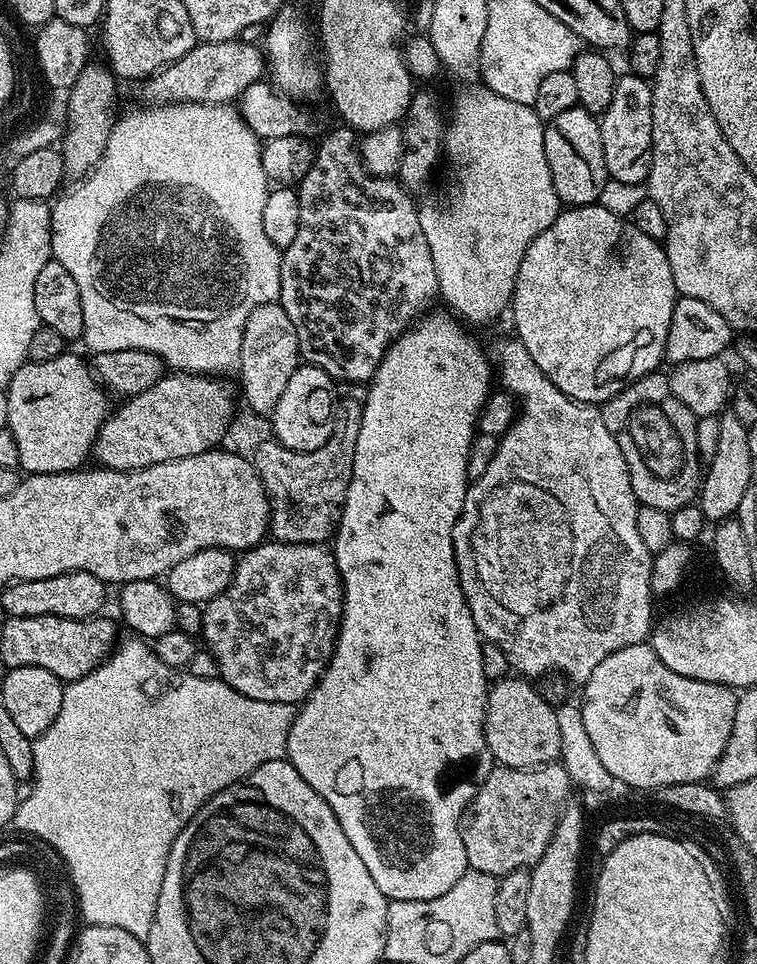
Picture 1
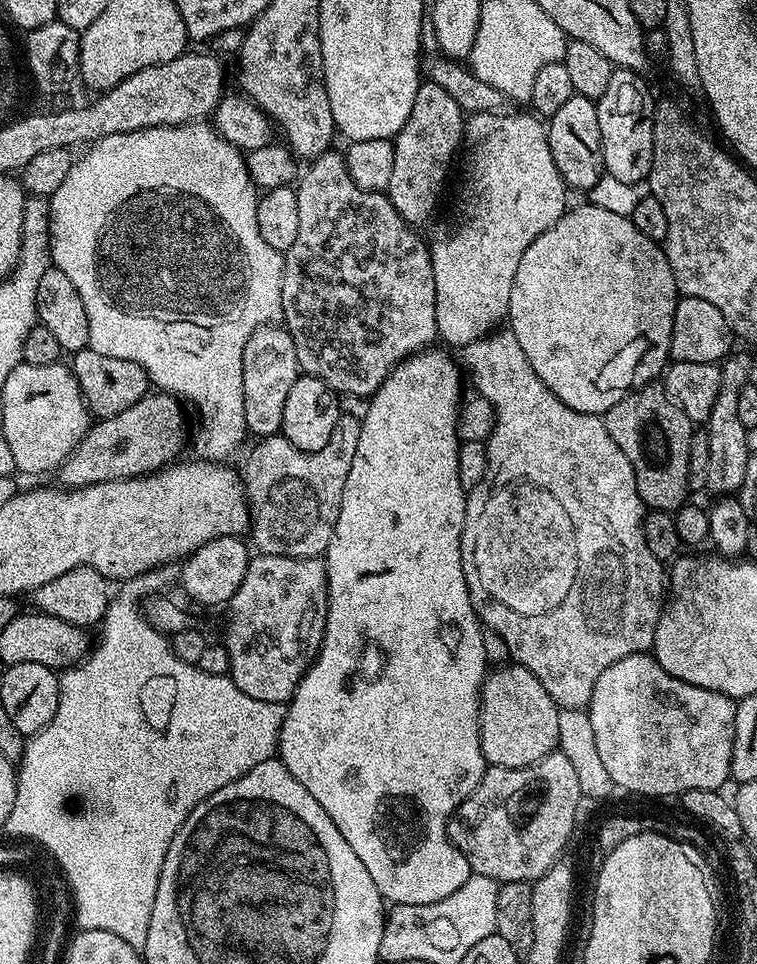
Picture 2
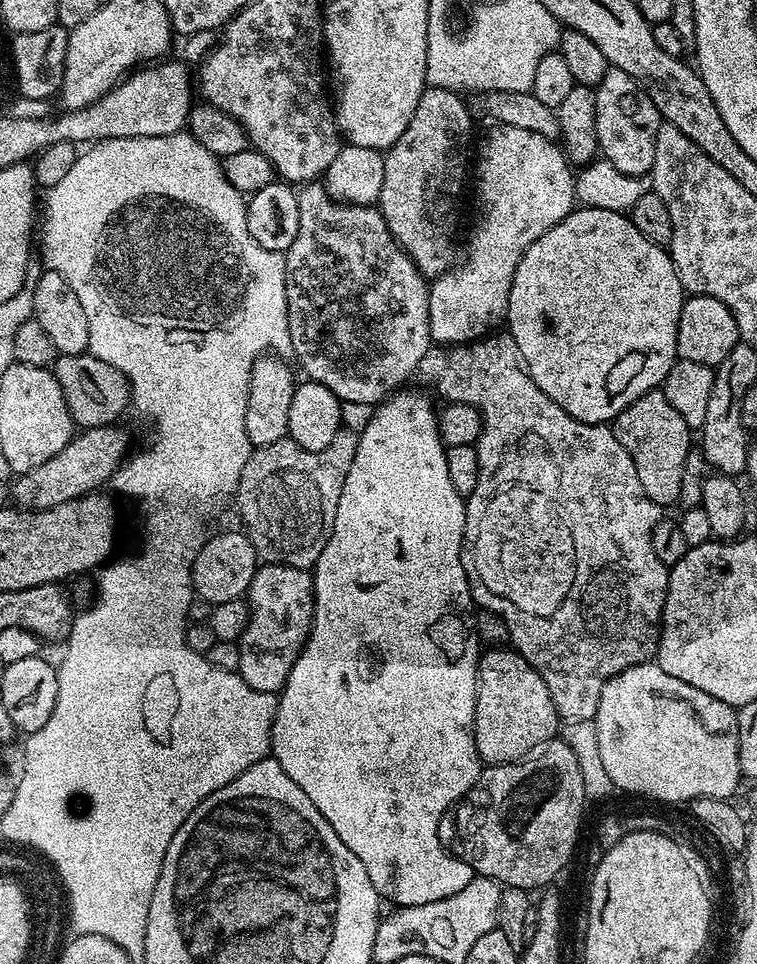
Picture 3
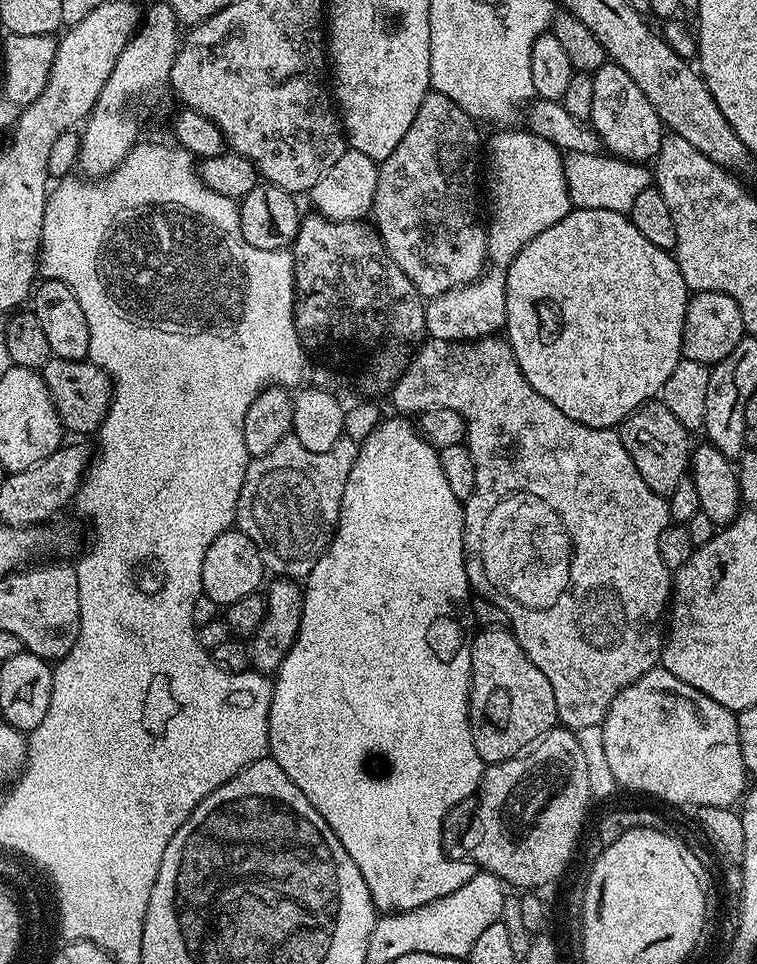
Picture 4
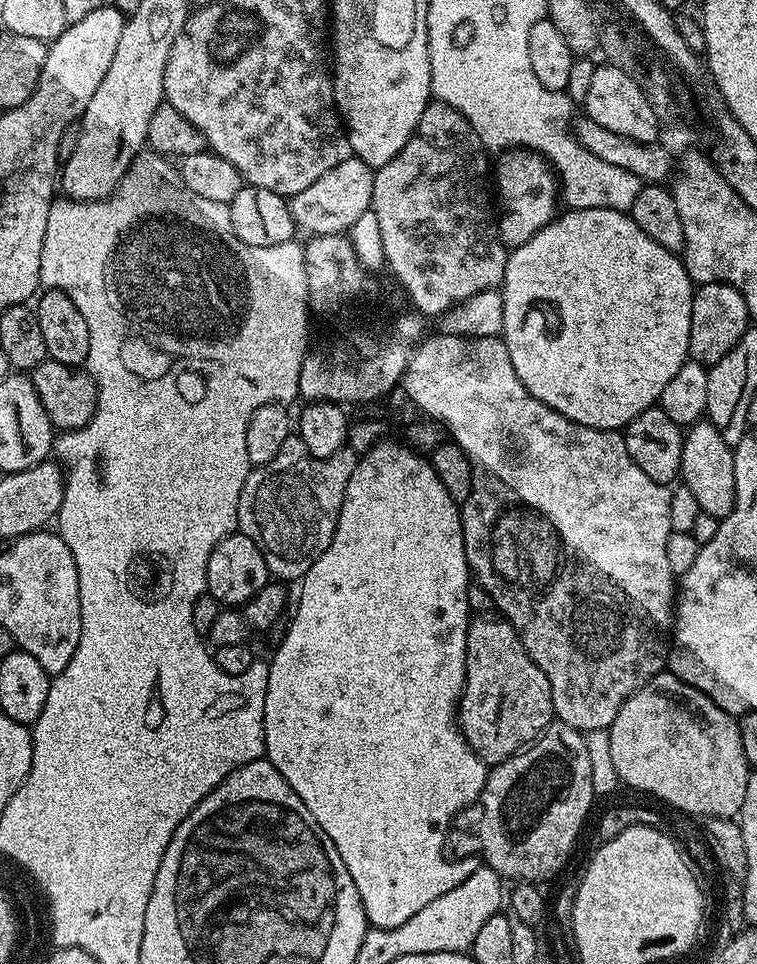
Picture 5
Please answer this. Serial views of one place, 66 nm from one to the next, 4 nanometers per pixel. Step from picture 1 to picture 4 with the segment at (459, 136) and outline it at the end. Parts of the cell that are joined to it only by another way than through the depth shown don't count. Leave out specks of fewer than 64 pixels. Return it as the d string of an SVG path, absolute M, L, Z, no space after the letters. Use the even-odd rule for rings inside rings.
M512 130L493 131L496 133L486 140L486 171L482 176L482 184L486 189L486 231L491 267L474 283L443 292L427 301L424 331L431 339L481 340L484 336L497 335L508 323L508 273L504 270L511 266L525 246L542 234L542 230L550 230L550 226L566 218L573 207L572 199L568 197L561 150L546 138L533 135L528 130L508 131Z

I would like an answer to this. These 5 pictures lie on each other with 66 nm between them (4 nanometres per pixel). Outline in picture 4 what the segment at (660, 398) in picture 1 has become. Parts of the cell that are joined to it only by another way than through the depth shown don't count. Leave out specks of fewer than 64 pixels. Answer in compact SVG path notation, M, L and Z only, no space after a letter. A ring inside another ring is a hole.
M649 402L627 416L618 431L622 446L626 446L630 458L634 458L634 466L638 466L638 474L642 474L642 482L646 482L650 490L667 497L674 486L678 486L678 478L686 475L690 468L689 429L684 428L662 402Z

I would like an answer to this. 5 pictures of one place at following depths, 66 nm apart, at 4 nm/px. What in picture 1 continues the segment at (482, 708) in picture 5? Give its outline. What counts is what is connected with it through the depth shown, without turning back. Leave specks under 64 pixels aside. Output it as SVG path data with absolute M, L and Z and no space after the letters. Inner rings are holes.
M509 674L503 680L495 681L488 689L488 701L484 711L484 733L486 746L490 746L493 761L505 768L540 768L543 764L555 764L560 758L562 737L558 734L558 718L554 704L544 696L533 681Z

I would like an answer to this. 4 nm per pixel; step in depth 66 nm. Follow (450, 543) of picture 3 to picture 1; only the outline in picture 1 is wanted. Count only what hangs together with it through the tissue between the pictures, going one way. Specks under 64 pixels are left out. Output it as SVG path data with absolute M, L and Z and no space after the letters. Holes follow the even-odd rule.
M439 311L421 315L411 328L388 347L378 370L367 385L368 397L362 400L362 426L354 446L352 477L346 490L344 508L340 512L340 523L334 533L336 565L340 583L344 586L344 615L340 618L336 648L332 651L326 670L320 675L314 690L299 705L290 726L286 753L294 770L298 770L298 774L302 774L302 778L306 778L306 782L310 782L310 786L322 794L326 806L334 810L338 826L342 826L346 838L350 838L350 846L354 846L358 858L362 858L366 870L370 870L370 878L374 878L378 890L382 890L389 901L438 898L438 894L446 894L446 890L450 890L450 886L454 886L454 882L458 882L458 878L469 871L466 846L462 846L460 837L460 819L494 767L492 751L490 746L486 746L484 733L484 711L490 682L482 670L482 637L474 626L470 606L462 594L452 541L454 526L462 514L470 483L466 474L466 458L470 454L472 440L478 434L476 420L494 388L494 364L489 353L487 356L480 349L479 342L451 311Z

